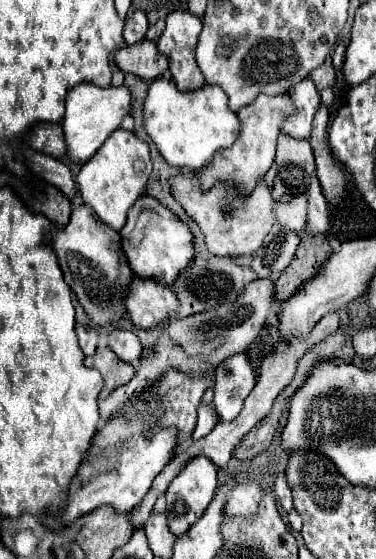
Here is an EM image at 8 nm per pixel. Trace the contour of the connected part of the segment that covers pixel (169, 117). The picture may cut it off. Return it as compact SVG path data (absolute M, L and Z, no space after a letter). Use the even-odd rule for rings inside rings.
M157 78L149 84L143 104L143 126L169 166L199 170L207 166L217 150L229 148L239 134L239 120L227 108L227 96L219 86L203 86L191 92L179 92L173 80Z

